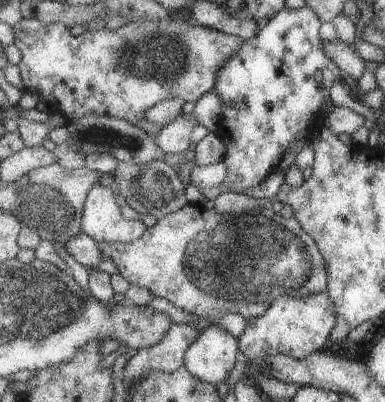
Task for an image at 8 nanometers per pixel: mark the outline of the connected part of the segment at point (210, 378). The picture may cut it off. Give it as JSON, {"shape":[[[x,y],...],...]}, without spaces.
{"shape":[[[218,324],[203,328],[185,351],[184,365],[197,380],[216,385],[225,382],[237,362],[237,340]]]}

